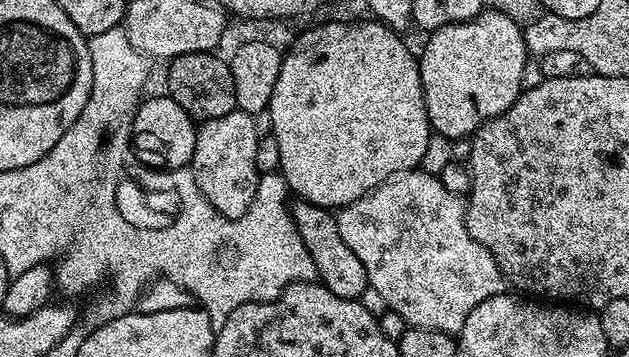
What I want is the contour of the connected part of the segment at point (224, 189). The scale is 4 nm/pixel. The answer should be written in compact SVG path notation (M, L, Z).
M237 108L226 116L203 123L196 132L196 147L190 163L196 175L197 187L224 217L240 218L247 214L255 198L258 171L256 153L259 151L261 135L256 134L257 119Z

